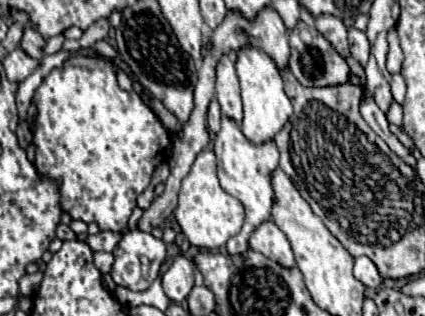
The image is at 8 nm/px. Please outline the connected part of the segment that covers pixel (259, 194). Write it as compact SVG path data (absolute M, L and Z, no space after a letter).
M221 118L221 130L215 138L213 150L217 156L217 174L219 174L221 188L227 194L235 196L245 208L245 222L243 222L241 232L227 242L227 252L231 256L237 256L249 250L249 236L255 232L255 228L271 220L271 210L273 210L273 182L271 180L273 180L273 172L279 166L277 164L279 152L273 142L265 142L263 146L251 144L243 136L239 126L229 118Z

